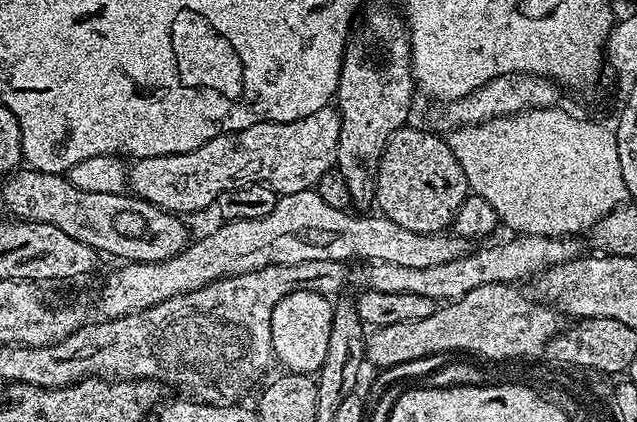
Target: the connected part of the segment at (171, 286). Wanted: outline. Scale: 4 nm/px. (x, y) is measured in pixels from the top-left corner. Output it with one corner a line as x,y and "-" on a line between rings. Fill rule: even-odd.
316,189
304,190
303,192
291,192
290,194
282,194
277,199
275,208
271,208
271,212
267,212
267,216
259,216
259,220
228,220
222,221
222,226
214,228
210,234
205,234
201,239
190,241
185,247
182,254
175,255
171,260
163,260
162,262
131,262
121,264
114,274
109,274
105,278
105,283
101,286
101,291
97,294
97,299
93,302
92,317
97,320
106,318
122,318
128,314
135,312
143,312
147,308
151,308
155,304
163,304
163,300
171,300
175,296
183,296
187,292
195,292
199,288
203,288
207,284
211,284
220,278
230,278
231,276
239,276
247,272
255,272
259,268
267,268
268,266
278,266
279,264
303,264
307,260
335,260
336,262
348,263
349,258
366,258
366,263
386,262
387,264
399,264
399,268
431,268
434,264
451,264
451,260
459,260
464,254
470,253
471,242
467,238
459,238
452,232
442,232
440,234
420,234
419,232
411,232
411,228
403,228
399,224
395,224
395,220
384,216
376,216
377,218
365,218
369,216
357,216
361,218
352,218
352,213
349,210
340,210
339,208
331,208
331,204
327,204
327,200
323,196
317,194

